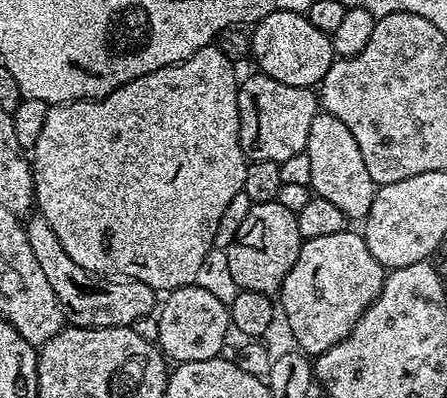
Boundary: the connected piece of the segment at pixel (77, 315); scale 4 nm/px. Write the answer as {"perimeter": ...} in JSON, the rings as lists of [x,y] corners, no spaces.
{"perimeter":[[[35,214],[25,220],[28,245],[32,245],[32,253],[36,253],[36,262],[44,277],[52,285],[52,293],[56,293],[56,301],[62,307],[65,322],[71,327],[110,328],[133,327],[134,323],[146,316],[153,316],[156,311],[156,293],[148,285],[135,279],[119,278],[115,281],[110,277],[94,275],[84,270],[68,253],[64,253],[64,245],[52,233],[52,225],[44,221],[44,217]]]}

